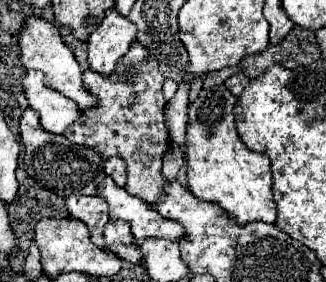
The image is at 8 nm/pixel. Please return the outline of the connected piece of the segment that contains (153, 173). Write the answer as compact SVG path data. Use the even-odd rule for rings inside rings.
M137 40L131 44L131 48L127 50L127 54L123 56L123 60L119 60L115 72L111 72L111 76L99 76L93 70L83 72L83 84L85 88L95 94L99 98L99 106L91 108L87 112L81 112L81 118L65 132L65 136L75 142L75 144L83 144L83 146L91 146L95 148L103 160L111 158L111 156L119 156L127 162L127 186L125 190L145 202L157 202L163 200L163 174L161 174L161 160L165 150L169 148L169 132L165 128L165 118L163 118L163 110L165 110L165 96L163 96L163 74L159 72L159 62L155 60L155 56L151 56L151 52L147 52L147 48L143 48Z

